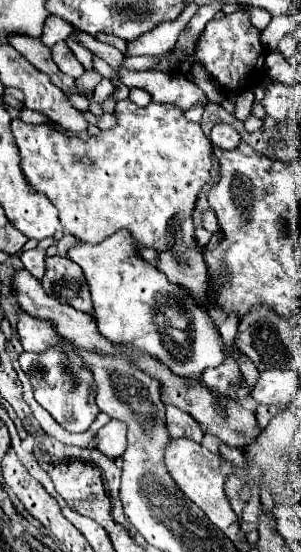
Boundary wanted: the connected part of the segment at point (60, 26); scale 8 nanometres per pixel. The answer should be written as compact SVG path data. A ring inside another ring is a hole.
M50 16L50 18L46 20L46 24L44 24L44 30L42 30L40 40L42 40L48 48L52 48L56 42L66 40L72 30L74 30L74 28L72 28L68 22L64 22L62 18Z

